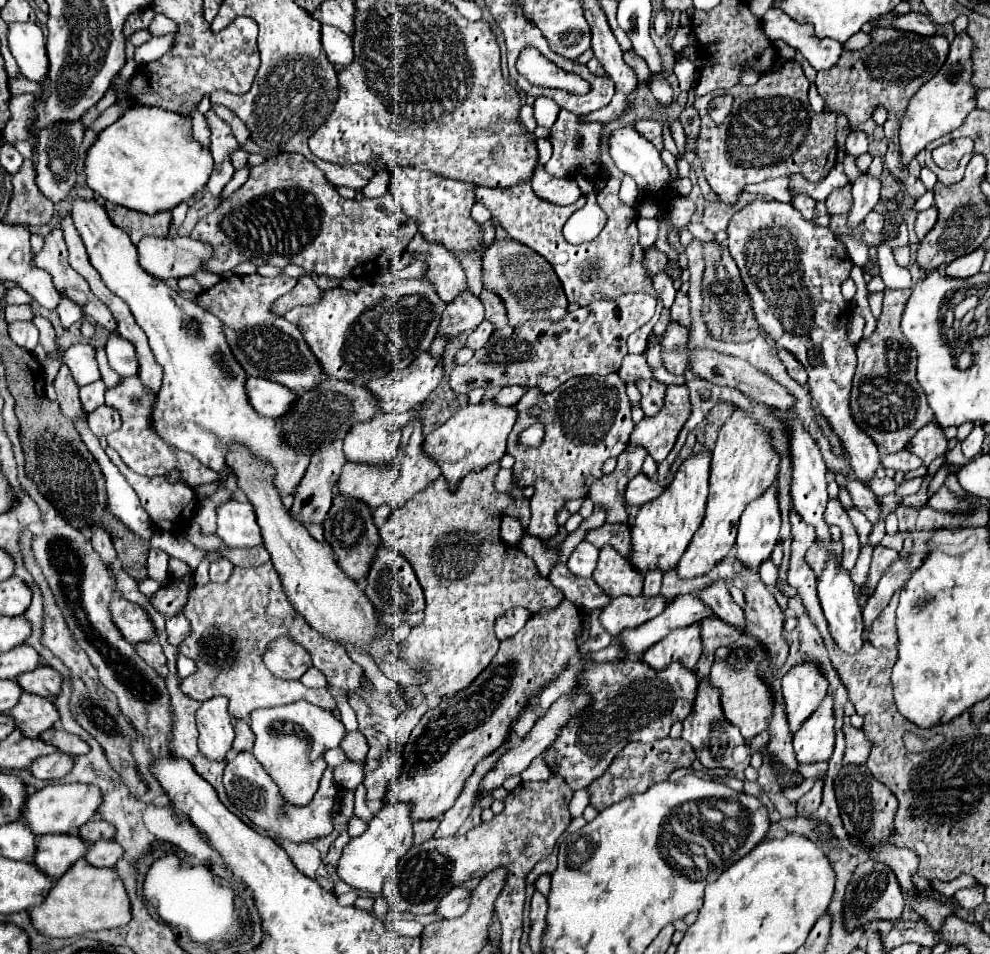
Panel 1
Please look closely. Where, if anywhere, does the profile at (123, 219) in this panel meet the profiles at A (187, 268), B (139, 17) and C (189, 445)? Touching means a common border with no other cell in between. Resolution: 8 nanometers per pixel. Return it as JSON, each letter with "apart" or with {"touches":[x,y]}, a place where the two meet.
{"A":{"touches":[151,235]},"B":"apart","C":{"touches":[118,226]}}

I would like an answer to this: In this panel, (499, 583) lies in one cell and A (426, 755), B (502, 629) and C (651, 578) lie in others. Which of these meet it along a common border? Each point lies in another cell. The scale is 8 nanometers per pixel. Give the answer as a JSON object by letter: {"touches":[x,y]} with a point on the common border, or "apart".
{"A":{"touches":[477,675]},"B":{"touches":[503,613]},"C":"apart"}

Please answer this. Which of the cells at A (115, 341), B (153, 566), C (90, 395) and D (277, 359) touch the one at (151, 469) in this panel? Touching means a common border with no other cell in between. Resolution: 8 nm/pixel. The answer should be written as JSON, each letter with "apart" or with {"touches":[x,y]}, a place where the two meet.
{"A":{"touches":[128,376]},"B":"apart","C":{"touches":[103,395]},"D":"apart"}

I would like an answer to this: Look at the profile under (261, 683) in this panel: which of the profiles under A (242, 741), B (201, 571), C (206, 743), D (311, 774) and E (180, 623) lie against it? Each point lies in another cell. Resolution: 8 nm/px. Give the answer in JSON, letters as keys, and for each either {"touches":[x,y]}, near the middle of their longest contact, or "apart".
{"A":{"touches":[241,719]},"B":{"touches":[201,585]},"C":{"touches":[227,705]},"D":{"touches":[291,703]},"E":{"touches":[190,628]}}

